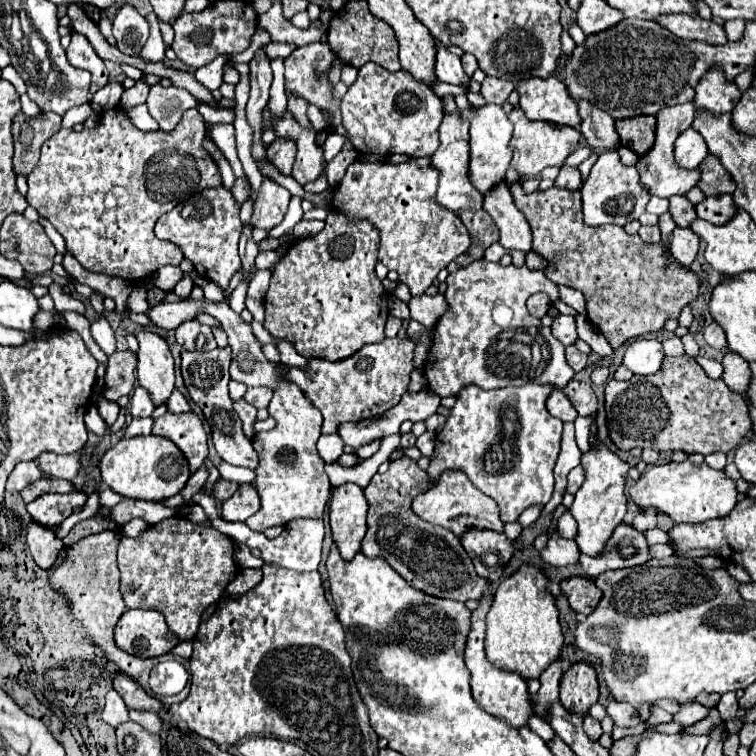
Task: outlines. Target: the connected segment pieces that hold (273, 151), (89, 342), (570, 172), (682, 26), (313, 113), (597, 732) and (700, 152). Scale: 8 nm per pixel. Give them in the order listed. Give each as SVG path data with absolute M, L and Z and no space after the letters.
M277 138L271 146L269 146L269 152L267 152L267 158L273 166L277 166L277 170L285 176L291 174L291 168L293 168L293 160L295 160L295 144L289 142L289 140L281 140Z
M63 312L63 316L67 320L67 328L75 330L83 338L83 342L85 342L87 350L93 354L93 358L97 362L107 362L107 354L97 346L97 342L93 340L93 336L89 332L89 320L83 314L77 314L77 312Z
M561 166L561 172L555 178L555 186L567 188L567 190L579 190L581 188L581 174L579 174L579 170L571 168L571 166Z
M671 14L671 16L659 16L657 20L663 28L673 32L679 38L687 40L703 40L709 44L723 44L727 42L725 32L719 24L711 20L703 20L701 16L687 16L687 14Z
M309 104L309 110L307 110L307 118L309 118L309 122L311 122L311 126L313 126L313 130L315 130L315 132L327 130L327 122L325 122L325 116L323 116L323 112L321 112L317 106Z
M587 716L585 720L583 720L583 730L587 732L587 736L591 738L591 740L599 740L599 736L603 734L603 730L601 730L601 724L599 724L599 720L595 720L595 718L591 718L591 716Z
M687 128L683 136L675 142L675 160L681 168L697 168L697 164L707 156L707 144L699 132Z

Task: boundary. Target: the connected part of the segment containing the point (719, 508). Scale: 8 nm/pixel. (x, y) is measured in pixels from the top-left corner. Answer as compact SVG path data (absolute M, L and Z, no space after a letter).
M685 460L649 466L629 488L629 498L639 506L653 506L659 512L665 512L675 524L699 524L711 518L727 516L735 508L737 490L735 482L729 480L723 470L713 470L705 462L693 464Z

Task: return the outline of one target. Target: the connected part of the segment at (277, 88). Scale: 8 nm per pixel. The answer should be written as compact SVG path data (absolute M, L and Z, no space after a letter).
M283 58L271 60L273 68L273 84L271 84L271 96L269 106L275 114L281 114L287 108L287 96L285 96L285 78L283 78Z

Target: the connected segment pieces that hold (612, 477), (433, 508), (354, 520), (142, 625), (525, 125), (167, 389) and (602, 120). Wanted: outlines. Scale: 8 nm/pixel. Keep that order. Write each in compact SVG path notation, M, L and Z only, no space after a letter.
M597 444L597 450L589 450L587 454L583 454L581 464L585 468L587 480L575 494L575 500L569 508L569 512L577 520L575 542L577 542L579 552L587 554L587 556L597 556L599 552L603 552L605 542L611 538L615 526L619 526L623 522L623 516L627 510L625 476L631 466L601 444Z
M446 470L443 472L433 490L414 498L411 510L417 516L421 516L423 520L429 520L431 524L439 524L439 526L451 530L459 538L463 536L463 532L467 532L467 528L503 532L503 522L499 518L499 508L497 508L495 500L491 500L487 494L478 490L467 475L461 471Z
M343 484L333 490L329 502L329 526L343 560L353 560L361 550L367 524L367 500L357 484Z
M127 610L115 626L115 642L133 656L151 658L169 654L181 640L167 628L161 612Z
M515 106L509 112L509 120L513 122L513 138L509 146L513 148L513 160L511 166L519 170L519 174L525 176L537 176L543 168L547 166L561 166L563 160L577 148L579 142L579 130L571 126L561 126L561 124L543 124L543 122L533 122L527 120L525 112Z
M139 332L139 364L137 364L137 382L143 386L153 404L167 404L171 392L175 390L173 374L173 356L167 342L153 332Z
M579 100L579 116L581 116L581 126L579 130L583 132L587 144L591 148L599 150L617 150L619 146L619 136L615 132L615 120L607 116L607 112L595 108L593 104L587 104L587 100Z

